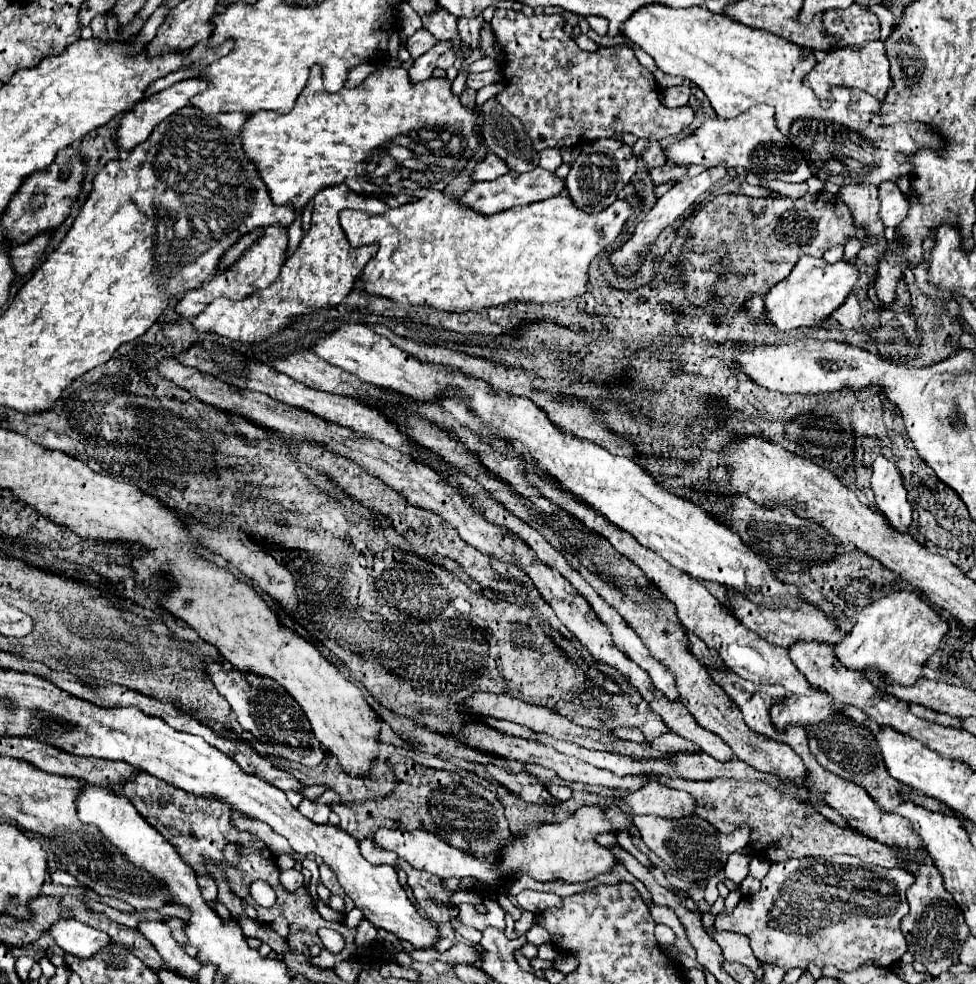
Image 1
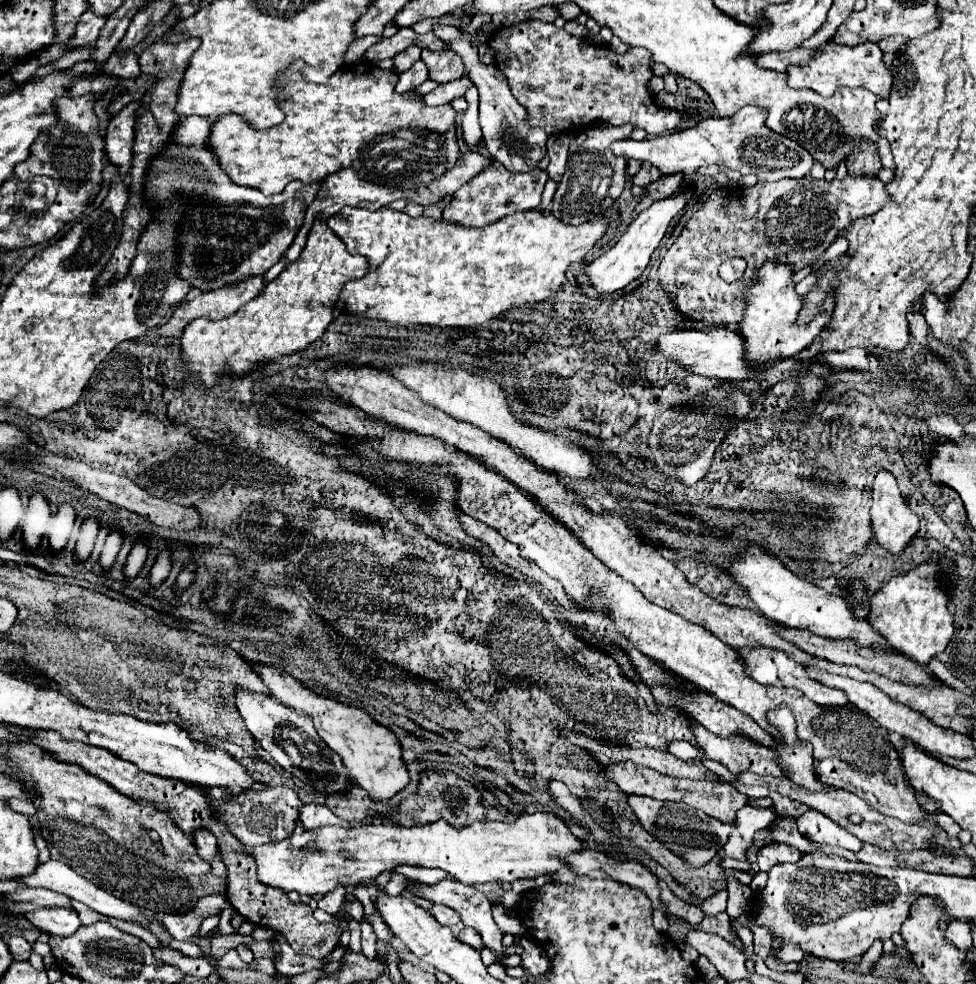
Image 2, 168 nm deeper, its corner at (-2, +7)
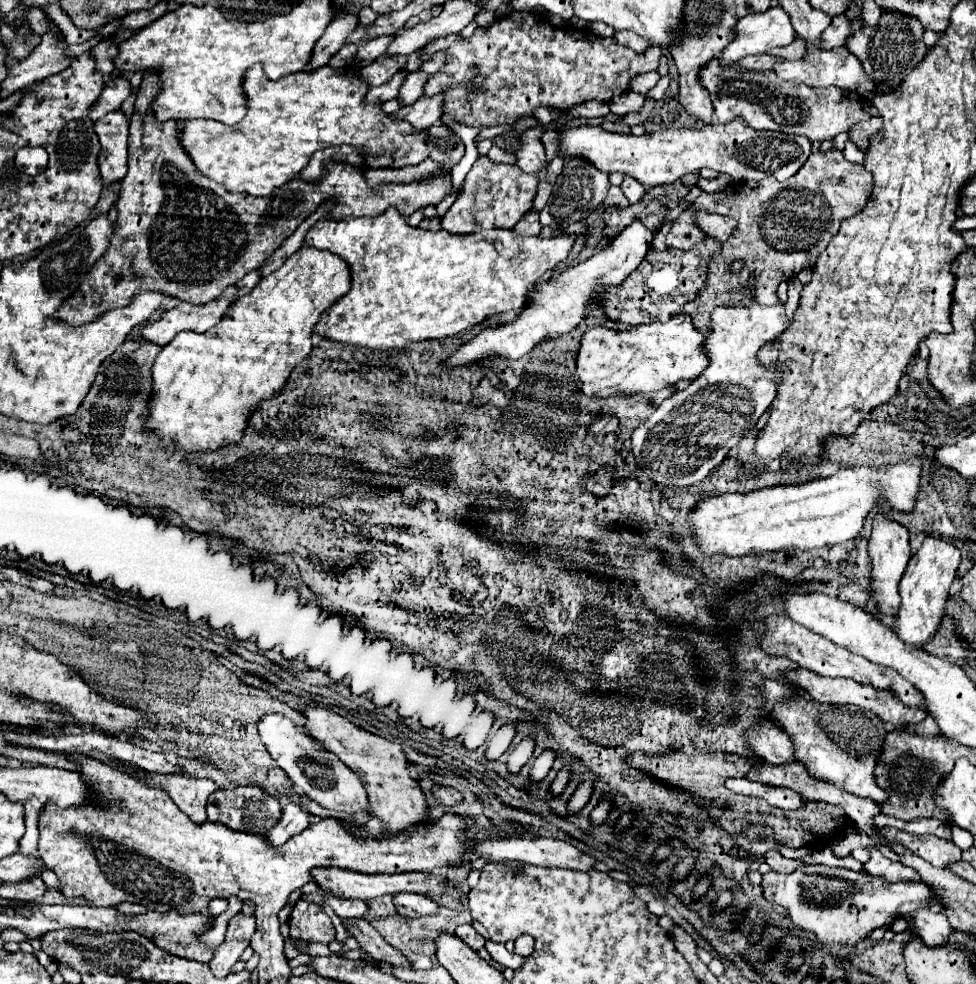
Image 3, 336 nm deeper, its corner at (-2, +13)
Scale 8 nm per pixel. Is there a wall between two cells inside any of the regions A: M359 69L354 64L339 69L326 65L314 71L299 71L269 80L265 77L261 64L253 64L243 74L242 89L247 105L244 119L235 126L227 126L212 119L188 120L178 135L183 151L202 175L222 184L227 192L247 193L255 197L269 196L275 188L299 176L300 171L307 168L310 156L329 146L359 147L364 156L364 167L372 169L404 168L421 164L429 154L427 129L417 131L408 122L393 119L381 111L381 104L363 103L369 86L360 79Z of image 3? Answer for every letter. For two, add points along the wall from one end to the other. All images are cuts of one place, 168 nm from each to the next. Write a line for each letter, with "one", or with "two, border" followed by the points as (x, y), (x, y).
A: one

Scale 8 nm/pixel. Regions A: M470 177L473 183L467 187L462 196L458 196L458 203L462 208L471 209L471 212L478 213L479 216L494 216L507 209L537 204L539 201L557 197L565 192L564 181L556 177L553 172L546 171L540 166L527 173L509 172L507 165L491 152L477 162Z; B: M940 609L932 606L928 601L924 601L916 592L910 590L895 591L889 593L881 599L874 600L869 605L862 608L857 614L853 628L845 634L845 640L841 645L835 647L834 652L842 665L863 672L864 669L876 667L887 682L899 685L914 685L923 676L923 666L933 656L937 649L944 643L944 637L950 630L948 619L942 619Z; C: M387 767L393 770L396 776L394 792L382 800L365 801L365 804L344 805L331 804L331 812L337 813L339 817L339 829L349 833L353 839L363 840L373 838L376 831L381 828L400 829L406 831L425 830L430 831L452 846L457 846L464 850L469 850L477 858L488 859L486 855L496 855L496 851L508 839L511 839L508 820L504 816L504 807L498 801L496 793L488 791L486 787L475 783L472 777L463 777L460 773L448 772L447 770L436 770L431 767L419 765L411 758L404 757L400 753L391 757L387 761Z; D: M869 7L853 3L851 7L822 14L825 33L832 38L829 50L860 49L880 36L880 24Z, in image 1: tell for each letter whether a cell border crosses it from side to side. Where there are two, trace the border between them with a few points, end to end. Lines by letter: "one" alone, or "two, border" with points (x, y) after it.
A: two, border (509, 172), (505, 172), (491, 180), (473, 182)
B: one
C: one
D: one

